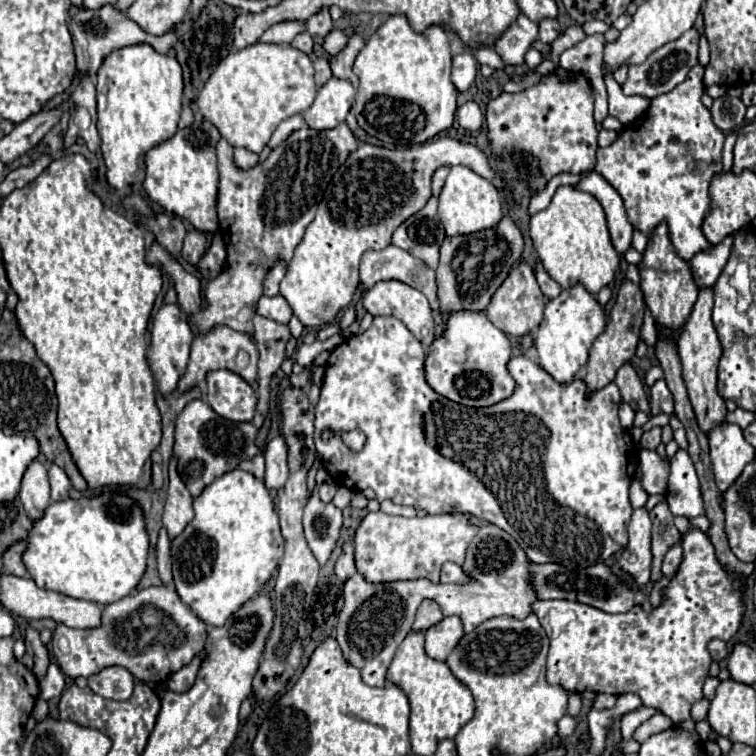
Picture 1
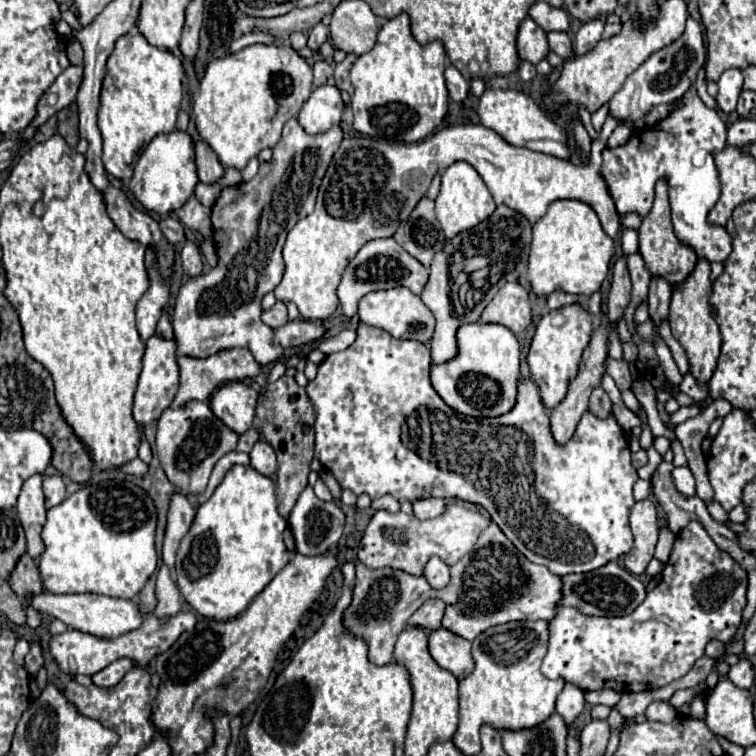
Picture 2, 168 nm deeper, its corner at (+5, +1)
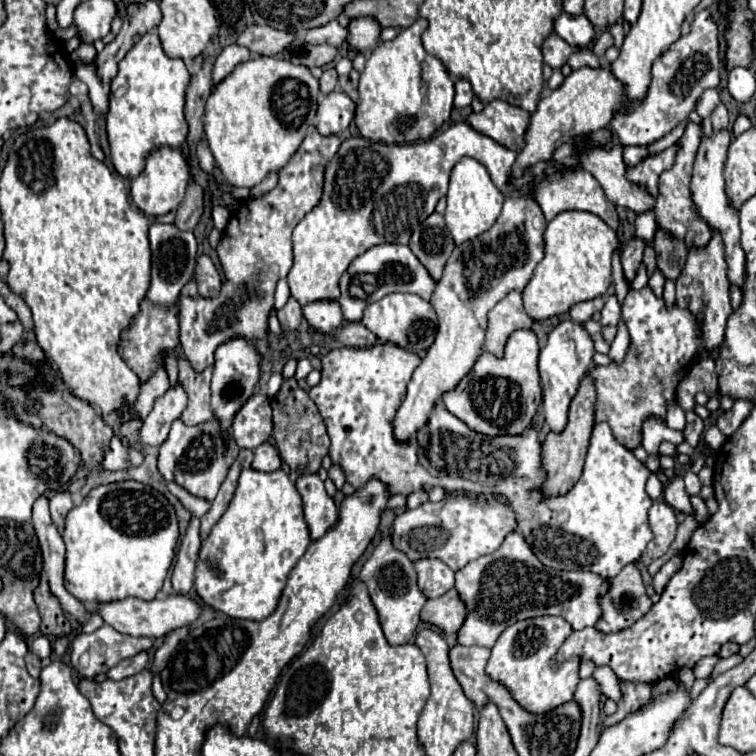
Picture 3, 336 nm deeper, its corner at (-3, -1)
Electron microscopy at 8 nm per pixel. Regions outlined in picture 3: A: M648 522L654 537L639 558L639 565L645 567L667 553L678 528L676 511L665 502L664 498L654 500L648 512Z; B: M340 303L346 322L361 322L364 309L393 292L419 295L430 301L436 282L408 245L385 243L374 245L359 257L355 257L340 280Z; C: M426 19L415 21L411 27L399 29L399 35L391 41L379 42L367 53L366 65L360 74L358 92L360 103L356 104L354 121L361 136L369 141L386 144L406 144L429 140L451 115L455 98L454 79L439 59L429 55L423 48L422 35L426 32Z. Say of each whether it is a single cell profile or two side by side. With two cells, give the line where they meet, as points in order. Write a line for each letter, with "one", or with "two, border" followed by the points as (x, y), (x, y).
A: one
B: one
C: one

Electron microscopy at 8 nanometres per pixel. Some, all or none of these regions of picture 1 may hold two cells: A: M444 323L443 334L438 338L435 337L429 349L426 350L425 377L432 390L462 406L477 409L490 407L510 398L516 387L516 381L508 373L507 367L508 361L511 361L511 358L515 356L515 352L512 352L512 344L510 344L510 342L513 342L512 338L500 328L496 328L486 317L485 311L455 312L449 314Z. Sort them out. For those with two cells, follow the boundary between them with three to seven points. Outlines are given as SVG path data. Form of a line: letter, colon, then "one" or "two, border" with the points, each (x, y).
A: one

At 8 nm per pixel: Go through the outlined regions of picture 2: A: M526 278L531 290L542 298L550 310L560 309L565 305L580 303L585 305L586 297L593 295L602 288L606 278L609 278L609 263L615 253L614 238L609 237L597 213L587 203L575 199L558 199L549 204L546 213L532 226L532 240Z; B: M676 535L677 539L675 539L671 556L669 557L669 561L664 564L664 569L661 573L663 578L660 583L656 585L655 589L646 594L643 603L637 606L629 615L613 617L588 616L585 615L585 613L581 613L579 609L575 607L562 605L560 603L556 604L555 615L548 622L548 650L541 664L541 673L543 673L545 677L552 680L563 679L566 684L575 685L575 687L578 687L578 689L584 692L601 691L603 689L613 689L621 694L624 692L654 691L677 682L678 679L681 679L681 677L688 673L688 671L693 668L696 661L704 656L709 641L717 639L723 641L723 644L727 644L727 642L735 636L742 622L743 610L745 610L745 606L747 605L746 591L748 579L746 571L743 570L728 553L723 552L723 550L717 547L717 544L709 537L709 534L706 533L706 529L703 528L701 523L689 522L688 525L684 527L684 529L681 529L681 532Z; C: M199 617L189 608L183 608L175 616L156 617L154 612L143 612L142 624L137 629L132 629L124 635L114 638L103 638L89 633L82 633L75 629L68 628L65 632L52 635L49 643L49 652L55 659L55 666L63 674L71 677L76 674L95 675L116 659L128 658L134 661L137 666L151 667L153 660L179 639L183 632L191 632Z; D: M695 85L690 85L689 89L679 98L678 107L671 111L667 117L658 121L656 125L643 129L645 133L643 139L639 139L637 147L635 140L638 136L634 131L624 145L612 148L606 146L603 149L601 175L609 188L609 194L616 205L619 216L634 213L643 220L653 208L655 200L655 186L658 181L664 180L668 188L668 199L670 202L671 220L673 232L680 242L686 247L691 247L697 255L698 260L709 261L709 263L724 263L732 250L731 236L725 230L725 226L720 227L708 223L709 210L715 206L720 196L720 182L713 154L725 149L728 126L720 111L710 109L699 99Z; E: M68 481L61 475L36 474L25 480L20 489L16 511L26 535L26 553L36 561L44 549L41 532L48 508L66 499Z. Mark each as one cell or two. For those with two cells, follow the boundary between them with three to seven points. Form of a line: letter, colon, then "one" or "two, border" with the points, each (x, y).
A: two, border (543, 297), (551, 291), (560, 289), (582, 295), (585, 298)
B: one
C: one
D: one
E: two, border (42, 475), (42, 493), (44, 503), (48, 507)

